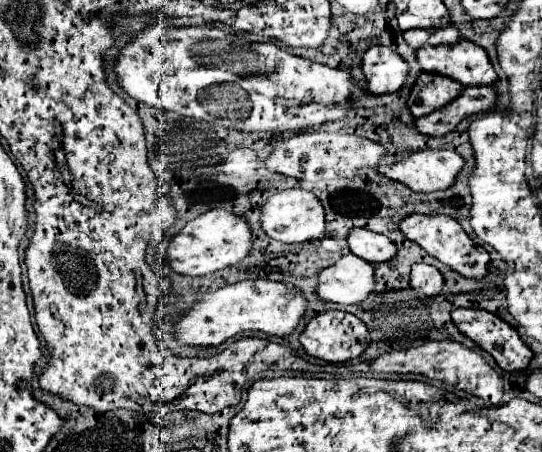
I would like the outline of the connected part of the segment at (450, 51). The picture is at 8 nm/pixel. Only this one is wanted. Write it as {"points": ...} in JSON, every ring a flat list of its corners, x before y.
{"points":[[464,37,452,47,422,45,418,49,418,61,422,71,446,75,462,83,464,87,468,85,482,87,482,85,492,85,494,81,498,81,498,75,488,59,488,53,480,45]]}

